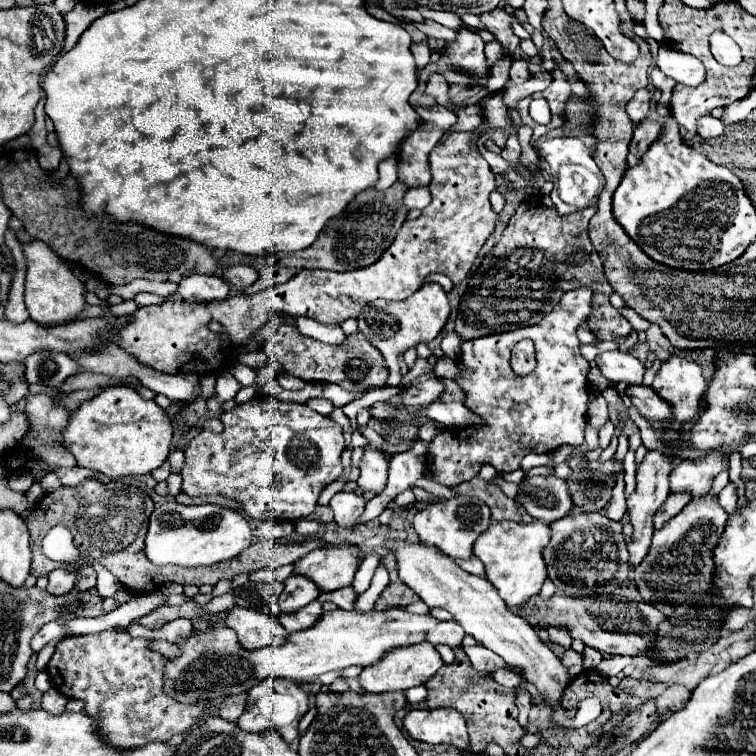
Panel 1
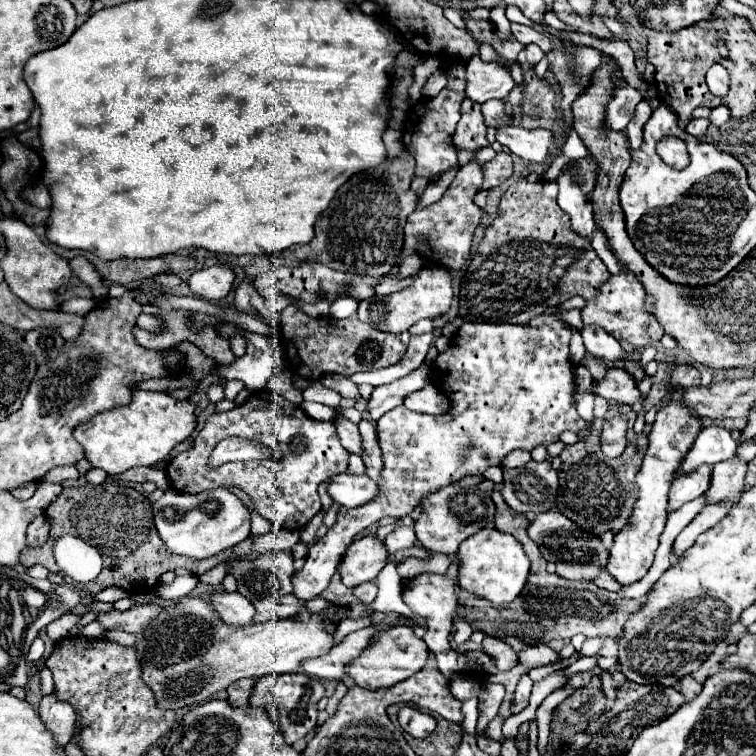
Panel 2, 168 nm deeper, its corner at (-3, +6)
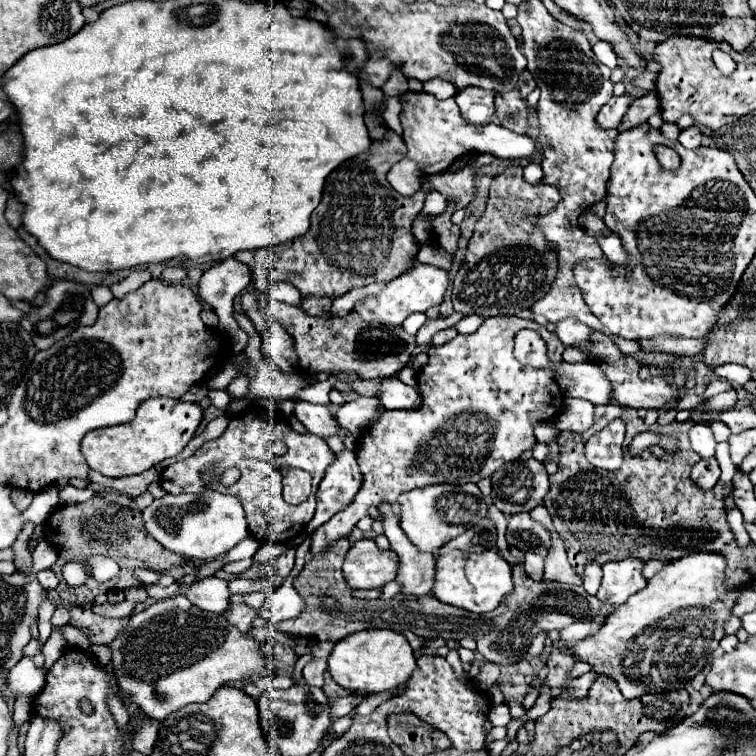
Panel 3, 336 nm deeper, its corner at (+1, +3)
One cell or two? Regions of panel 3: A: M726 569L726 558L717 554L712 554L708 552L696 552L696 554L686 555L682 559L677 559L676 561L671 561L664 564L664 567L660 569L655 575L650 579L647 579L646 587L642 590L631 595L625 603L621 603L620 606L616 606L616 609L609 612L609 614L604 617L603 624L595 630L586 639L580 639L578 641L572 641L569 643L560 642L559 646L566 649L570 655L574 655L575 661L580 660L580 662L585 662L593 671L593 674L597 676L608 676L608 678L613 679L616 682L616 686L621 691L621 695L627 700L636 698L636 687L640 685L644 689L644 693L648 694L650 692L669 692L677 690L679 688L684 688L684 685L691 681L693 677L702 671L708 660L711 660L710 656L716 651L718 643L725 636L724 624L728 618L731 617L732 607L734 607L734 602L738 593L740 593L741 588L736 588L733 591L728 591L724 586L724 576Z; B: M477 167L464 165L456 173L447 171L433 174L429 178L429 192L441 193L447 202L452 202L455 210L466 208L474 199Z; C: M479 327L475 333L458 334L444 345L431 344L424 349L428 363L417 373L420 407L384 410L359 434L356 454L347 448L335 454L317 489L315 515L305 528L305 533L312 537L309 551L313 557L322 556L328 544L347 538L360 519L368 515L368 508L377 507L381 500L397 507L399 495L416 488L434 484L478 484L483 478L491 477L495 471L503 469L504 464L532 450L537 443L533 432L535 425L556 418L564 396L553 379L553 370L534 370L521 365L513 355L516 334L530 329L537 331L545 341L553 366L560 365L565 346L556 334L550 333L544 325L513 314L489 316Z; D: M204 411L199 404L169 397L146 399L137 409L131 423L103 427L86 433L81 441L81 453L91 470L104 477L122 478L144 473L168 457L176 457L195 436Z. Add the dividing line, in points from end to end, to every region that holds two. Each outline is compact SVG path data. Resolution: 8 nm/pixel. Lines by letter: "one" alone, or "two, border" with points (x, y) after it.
A: one
B: one
C: two, border (356, 454), (360, 473), (359, 488), (350, 502), (311, 534)
D: one

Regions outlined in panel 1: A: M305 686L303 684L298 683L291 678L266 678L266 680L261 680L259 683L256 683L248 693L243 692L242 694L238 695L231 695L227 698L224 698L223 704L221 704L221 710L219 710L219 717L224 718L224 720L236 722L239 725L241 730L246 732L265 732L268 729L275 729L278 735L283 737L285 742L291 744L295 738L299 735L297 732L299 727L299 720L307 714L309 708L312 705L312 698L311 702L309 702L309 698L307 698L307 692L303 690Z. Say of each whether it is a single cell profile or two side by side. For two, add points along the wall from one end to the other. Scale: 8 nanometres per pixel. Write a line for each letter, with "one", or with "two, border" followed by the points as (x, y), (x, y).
A: two, border (248, 693), (244, 710), (236, 721)

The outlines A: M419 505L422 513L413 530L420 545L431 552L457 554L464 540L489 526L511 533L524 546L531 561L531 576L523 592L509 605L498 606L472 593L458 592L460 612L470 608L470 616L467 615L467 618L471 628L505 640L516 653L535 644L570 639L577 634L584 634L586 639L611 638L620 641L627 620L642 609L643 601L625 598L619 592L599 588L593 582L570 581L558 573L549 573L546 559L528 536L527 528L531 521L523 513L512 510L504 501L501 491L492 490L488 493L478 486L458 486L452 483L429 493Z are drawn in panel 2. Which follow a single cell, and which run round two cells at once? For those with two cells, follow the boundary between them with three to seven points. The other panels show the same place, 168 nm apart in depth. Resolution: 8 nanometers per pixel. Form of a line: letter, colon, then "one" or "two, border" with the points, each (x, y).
A: two, border (491, 493), (490, 497), (494, 505), (492, 525)

